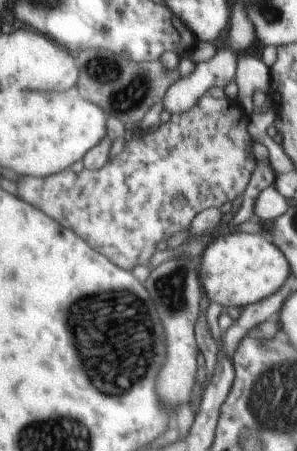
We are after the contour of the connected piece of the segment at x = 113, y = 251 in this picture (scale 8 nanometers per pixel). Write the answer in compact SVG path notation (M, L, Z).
M205 94L193 108L172 114L169 121L145 134L141 142L133 136L127 144L129 156L108 157L107 164L98 169L84 167L75 172L69 167L58 172L57 176L47 178L19 175L16 196L45 212L65 228L73 228L77 236L81 236L91 248L119 268L132 271L138 264L150 266L149 260L157 251L158 242L187 230L202 210L213 206L220 208L227 200L233 201L238 194L243 194L256 169L253 155L255 142L247 131L249 121L250 116L234 99L227 96L215 99Z

